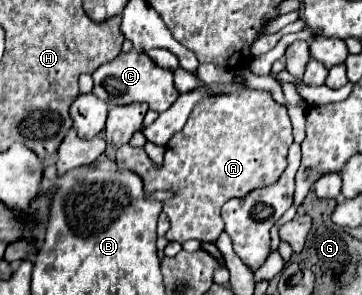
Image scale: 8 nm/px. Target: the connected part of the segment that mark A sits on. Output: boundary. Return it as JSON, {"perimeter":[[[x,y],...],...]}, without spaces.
{"perimeter":[[[232,89],[230,93],[220,93],[216,99],[202,99],[188,117],[188,123],[178,131],[166,145],[162,167],[154,167],[144,153],[144,149],[134,149],[124,145],[116,153],[116,163],[120,169],[136,171],[144,179],[146,191],[174,191],[174,197],[164,203],[164,213],[170,220],[170,228],[166,233],[168,241],[184,243],[188,239],[196,239],[202,243],[214,243],[224,231],[224,221],[220,217],[220,207],[228,199],[242,199],[250,191],[262,185],[272,185],[282,175],[286,167],[286,153],[292,145],[292,123],[288,117],[288,109],[278,105],[270,93],[254,91],[254,89]]]}

